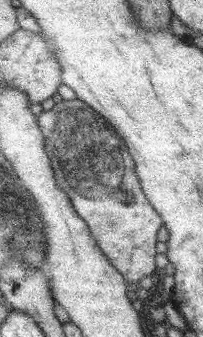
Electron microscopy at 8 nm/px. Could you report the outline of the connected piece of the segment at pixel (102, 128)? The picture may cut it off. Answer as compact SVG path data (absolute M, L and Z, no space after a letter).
M79 100L61 101L38 116L45 135L46 149L58 185L67 192L79 216L89 224L97 245L127 278L127 283L143 280L157 270L157 234L165 226L151 206L141 184L136 162L126 140L91 105Z

